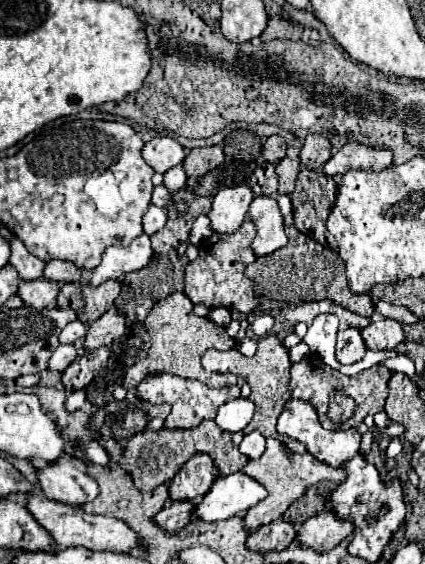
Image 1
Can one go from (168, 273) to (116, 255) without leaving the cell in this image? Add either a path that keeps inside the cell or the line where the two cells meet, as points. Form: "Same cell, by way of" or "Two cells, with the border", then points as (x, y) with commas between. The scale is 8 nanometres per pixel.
Two cells, with the border (121, 279), (124, 279), (126, 274), (130, 272), (135, 272), (144, 268), (144, 266), (149, 266), (155, 257)

